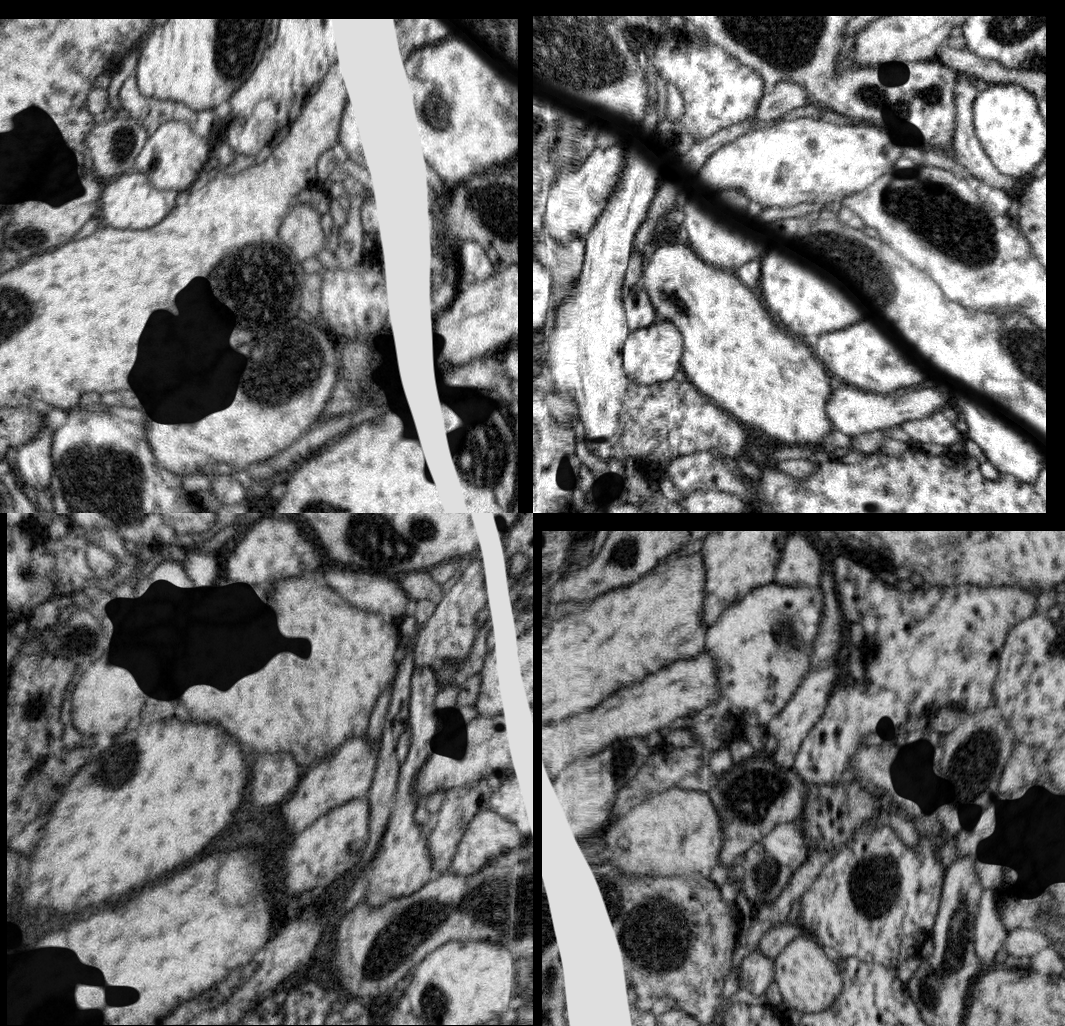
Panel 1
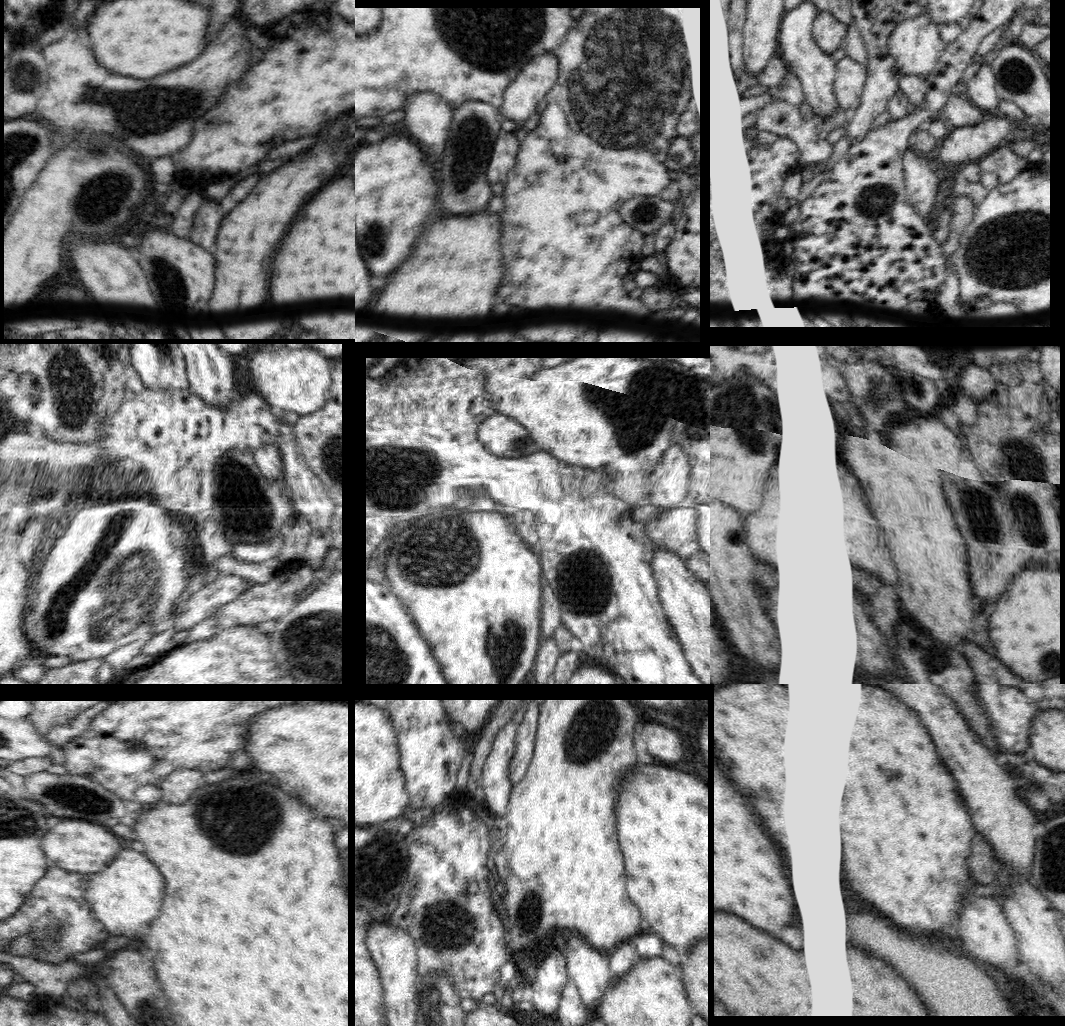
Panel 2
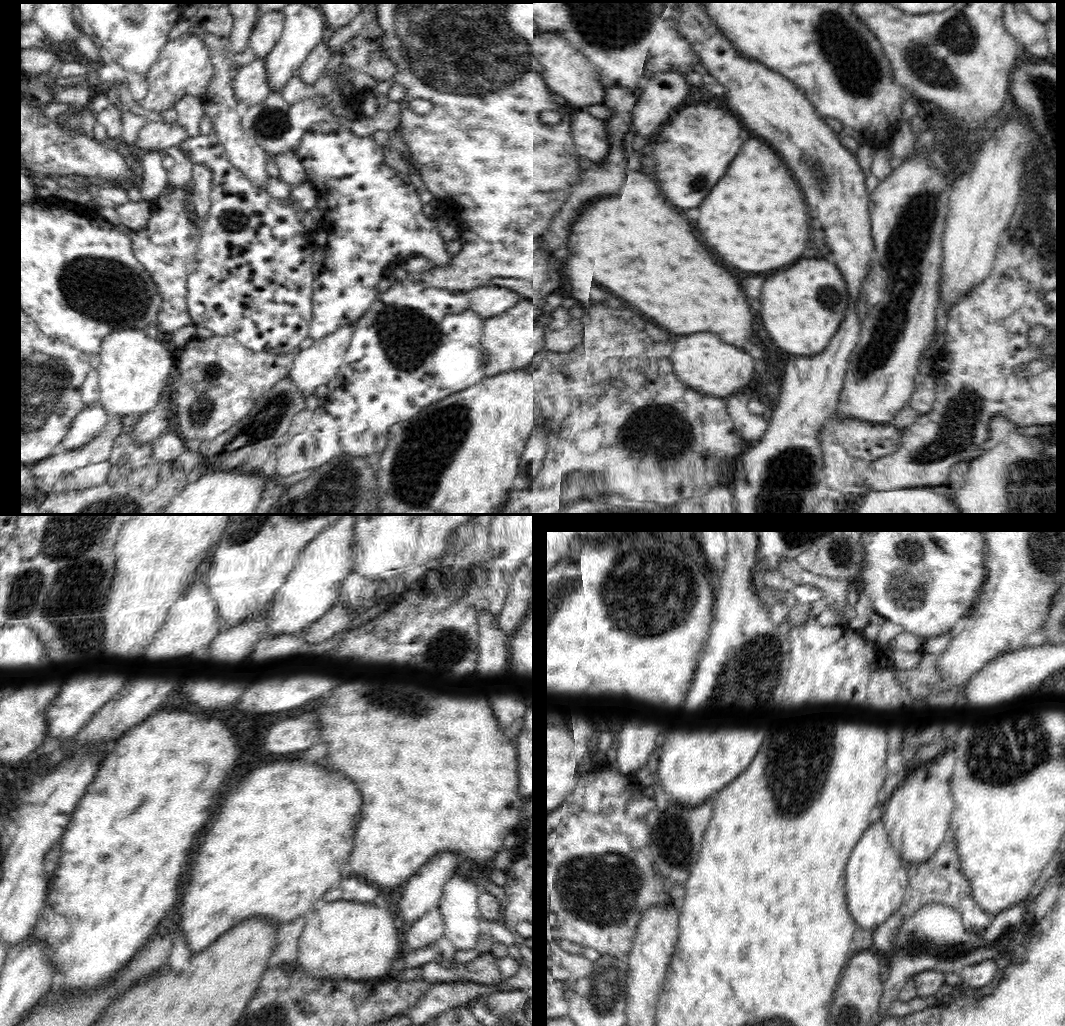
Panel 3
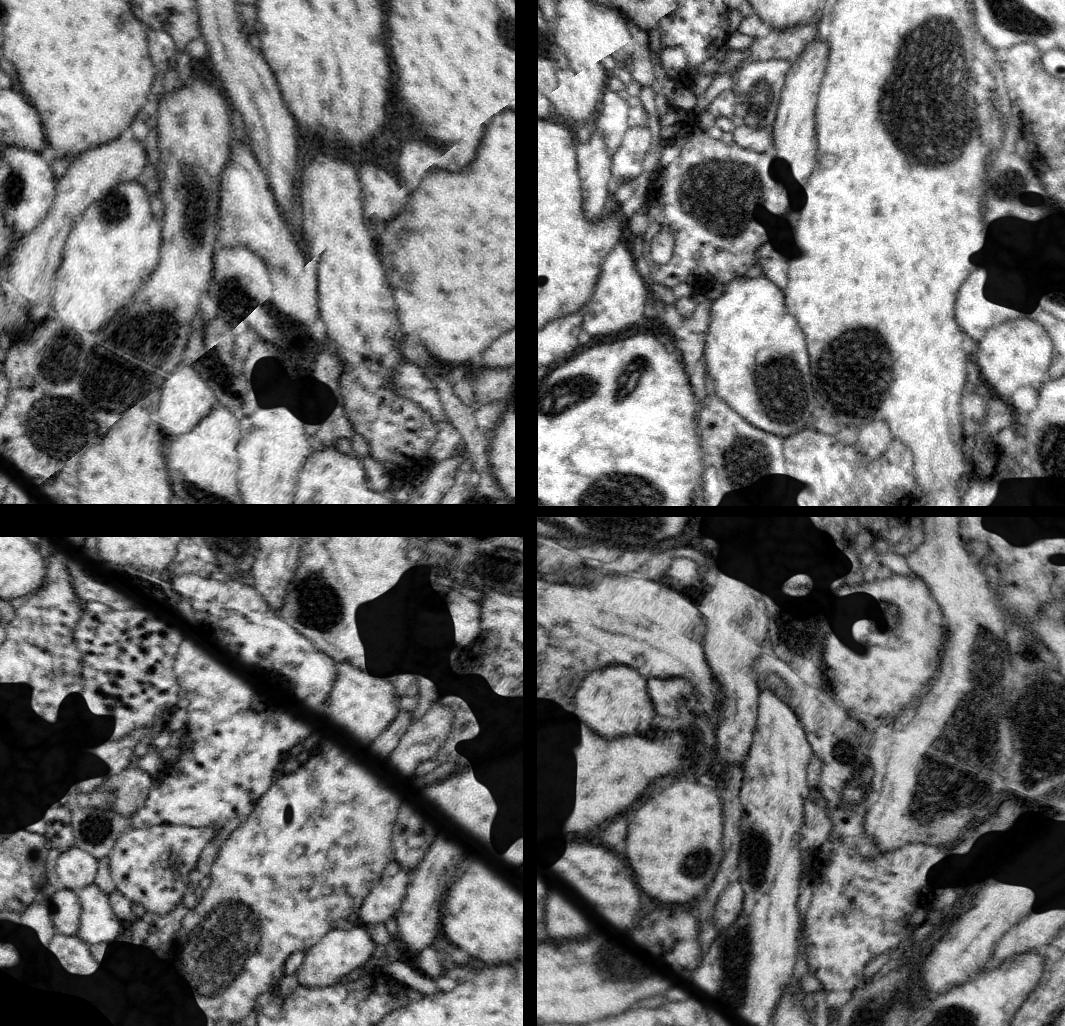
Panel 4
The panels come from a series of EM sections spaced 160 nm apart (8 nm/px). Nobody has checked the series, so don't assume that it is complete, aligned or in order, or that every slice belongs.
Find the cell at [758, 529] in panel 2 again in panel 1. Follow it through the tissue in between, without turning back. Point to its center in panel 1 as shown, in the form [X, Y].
[487, 836]

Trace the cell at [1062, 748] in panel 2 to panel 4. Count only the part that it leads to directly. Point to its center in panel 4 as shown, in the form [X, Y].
[67, 399]

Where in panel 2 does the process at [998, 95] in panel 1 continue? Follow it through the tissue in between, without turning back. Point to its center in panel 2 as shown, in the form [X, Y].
[148, 36]

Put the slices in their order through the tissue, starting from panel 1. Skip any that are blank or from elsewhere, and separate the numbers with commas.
1, 4, 3, 2

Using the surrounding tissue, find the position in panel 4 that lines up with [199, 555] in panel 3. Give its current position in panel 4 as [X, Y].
[157, 463]

